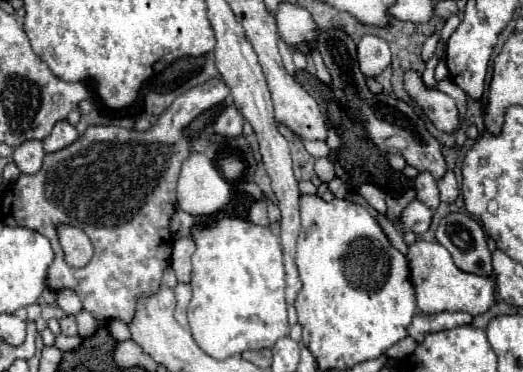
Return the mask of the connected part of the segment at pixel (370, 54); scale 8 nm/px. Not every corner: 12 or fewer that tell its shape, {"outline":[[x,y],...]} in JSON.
{"outline":[[362,36],[358,64],[366,78],[390,66],[390,48],[378,36]]}

